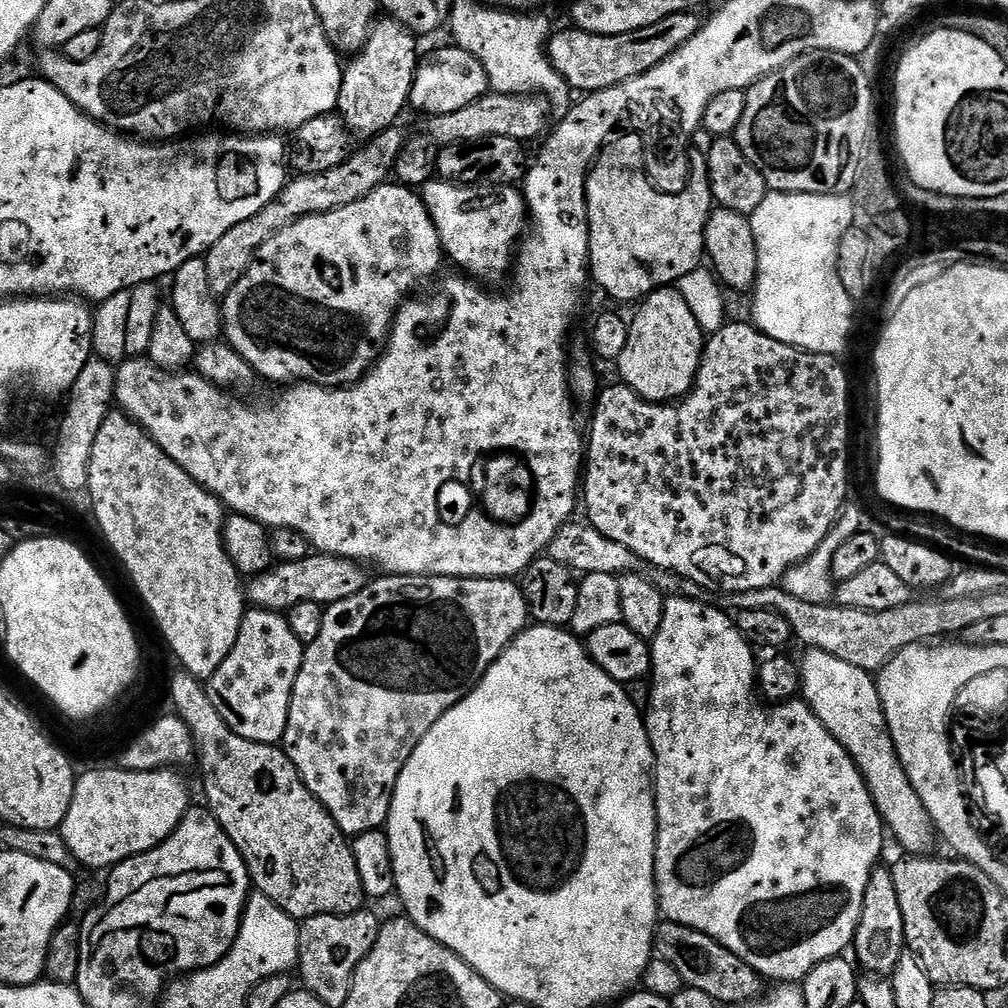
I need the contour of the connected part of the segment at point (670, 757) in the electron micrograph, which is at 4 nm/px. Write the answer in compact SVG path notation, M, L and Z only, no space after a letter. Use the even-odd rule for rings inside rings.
M669 595L664 601L662 626L650 641L652 693L648 696L644 725L648 728L650 746L656 759L654 787L658 908L667 923L681 924L714 938L714 942L738 954L742 962L746 962L769 981L800 982L810 974L810 970L814 970L814 966L847 953L847 948L849 951L850 945L855 941L862 918L866 886L870 882L872 871L881 863L880 851L884 848L884 836L886 840L886 825L874 806L872 795L858 766L838 742L838 738L826 730L810 705L800 698L769 704L759 704L756 701L758 659L756 660L757 653L753 645L744 639L744 635L737 630L733 617L723 607L715 608L712 604L704 603L701 599L689 600L687 596Z

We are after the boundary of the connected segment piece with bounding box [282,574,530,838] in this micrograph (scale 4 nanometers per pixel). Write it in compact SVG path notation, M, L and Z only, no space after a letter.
M391 574L381 575L380 578L381 580L376 580L373 584L372 581L365 583L364 589L358 594L354 594L342 602L334 602L333 604L327 605L325 612L328 613L325 614L324 621L321 622L320 629L317 630L316 637L312 640L312 645L309 643L304 650L304 661L300 667L298 678L294 682L294 690L292 691L292 697L290 698L290 714L288 715L286 730L284 731L284 738L282 741L282 747L285 754L290 758L290 762L294 762L294 766L298 770L302 782L306 782L310 794L314 794L314 798L318 798L318 802L322 802L322 806L326 806L326 810L332 815L336 825L342 829L345 836L348 838L355 838L362 834L366 834L367 832L375 832L385 827L385 824L388 823L391 798L395 792L395 786L398 784L399 774L402 773L403 767L406 766L406 762L409 761L415 747L422 742L422 738L425 738L430 728L434 726L448 710L453 708L459 700L465 700L465 698L479 686L480 680L490 670L490 666L495 664L496 659L514 643L516 637L519 636L525 628L529 627L530 624L524 592L520 589L519 583L512 578L497 578L494 576L393 576Z

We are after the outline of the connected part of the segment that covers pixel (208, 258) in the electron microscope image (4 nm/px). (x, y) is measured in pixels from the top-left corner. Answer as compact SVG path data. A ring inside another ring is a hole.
M399 127L387 128L371 137L361 152L353 151L348 159L333 169L318 173L316 176L297 175L289 179L282 191L271 200L261 212L254 214L246 222L238 222L214 246L209 248L203 257L206 262L206 274L210 274L210 290L217 298L228 295L230 290L244 276L244 271L257 259L261 246L271 236L295 223L303 216L317 216L323 212L332 212L342 206L350 206L350 202L358 202L358 198L366 198L375 188L380 187L393 175L398 154L406 145L406 137L399 132Z

